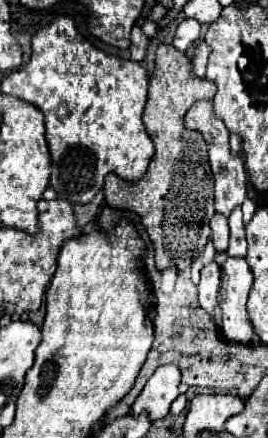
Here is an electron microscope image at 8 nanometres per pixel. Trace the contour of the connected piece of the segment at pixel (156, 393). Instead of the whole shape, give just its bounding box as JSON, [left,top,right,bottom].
[132,365,180,421]

